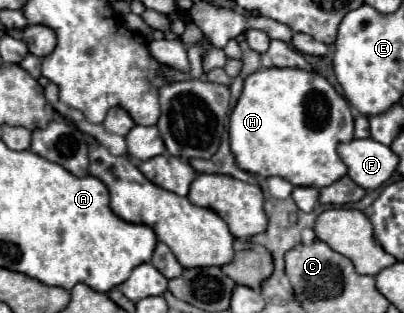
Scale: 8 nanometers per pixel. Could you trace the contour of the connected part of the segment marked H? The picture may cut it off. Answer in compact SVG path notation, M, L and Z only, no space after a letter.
M262 69L244 81L242 95L230 115L230 147L236 163L254 175L282 177L296 187L328 187L342 179L348 169L336 153L340 143L354 139L354 115L344 97L318 73L302 69Z

